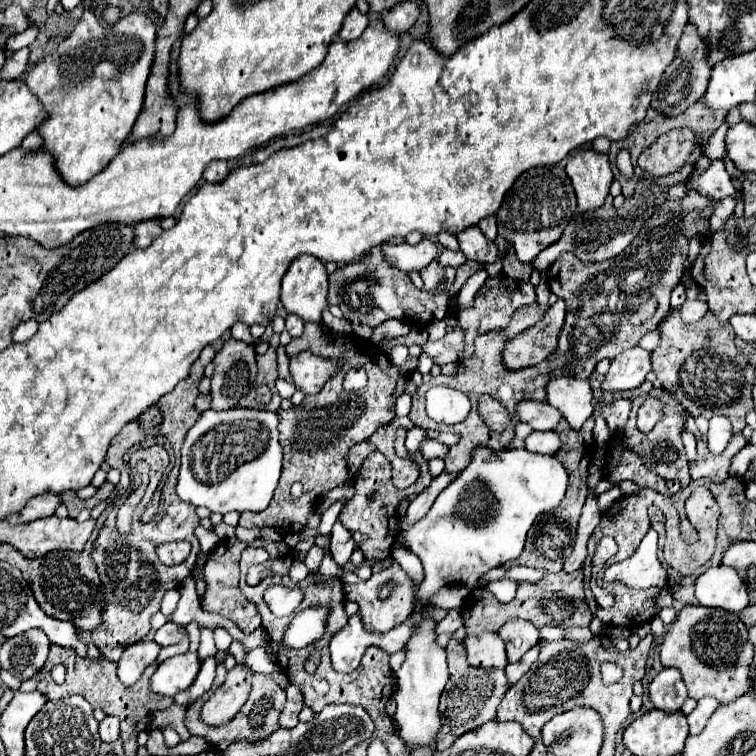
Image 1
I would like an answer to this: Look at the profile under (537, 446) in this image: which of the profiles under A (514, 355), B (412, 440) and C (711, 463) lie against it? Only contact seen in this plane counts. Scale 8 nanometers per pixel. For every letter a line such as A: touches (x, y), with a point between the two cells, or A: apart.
A: apart
B: apart
C: apart

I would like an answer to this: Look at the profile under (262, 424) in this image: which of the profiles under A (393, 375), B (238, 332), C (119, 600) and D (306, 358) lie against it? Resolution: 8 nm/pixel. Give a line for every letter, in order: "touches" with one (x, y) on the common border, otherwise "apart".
A: touches (280, 468)
B: apart
C: touches (183, 500)
D: apart

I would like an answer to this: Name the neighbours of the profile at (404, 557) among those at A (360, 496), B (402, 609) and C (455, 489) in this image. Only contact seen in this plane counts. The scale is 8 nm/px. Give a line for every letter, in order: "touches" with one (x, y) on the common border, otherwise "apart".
A: touches (392, 546)
B: touches (406, 573)
C: touches (419, 560)

